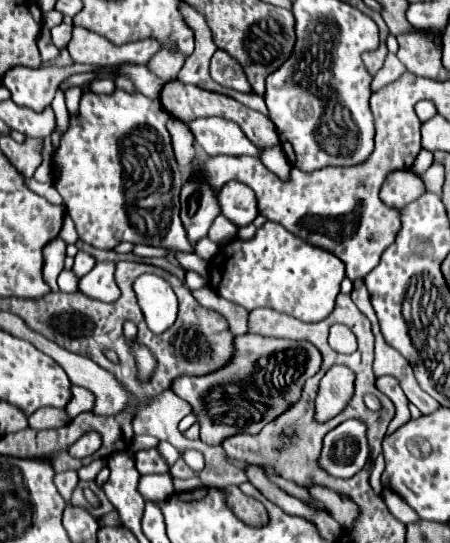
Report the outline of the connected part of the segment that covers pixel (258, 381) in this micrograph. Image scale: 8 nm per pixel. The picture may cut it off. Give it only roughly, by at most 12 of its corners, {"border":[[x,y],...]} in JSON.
{"border":[[234,338],[228,364],[178,376],[204,444],[256,434],[320,370],[310,342]]}

